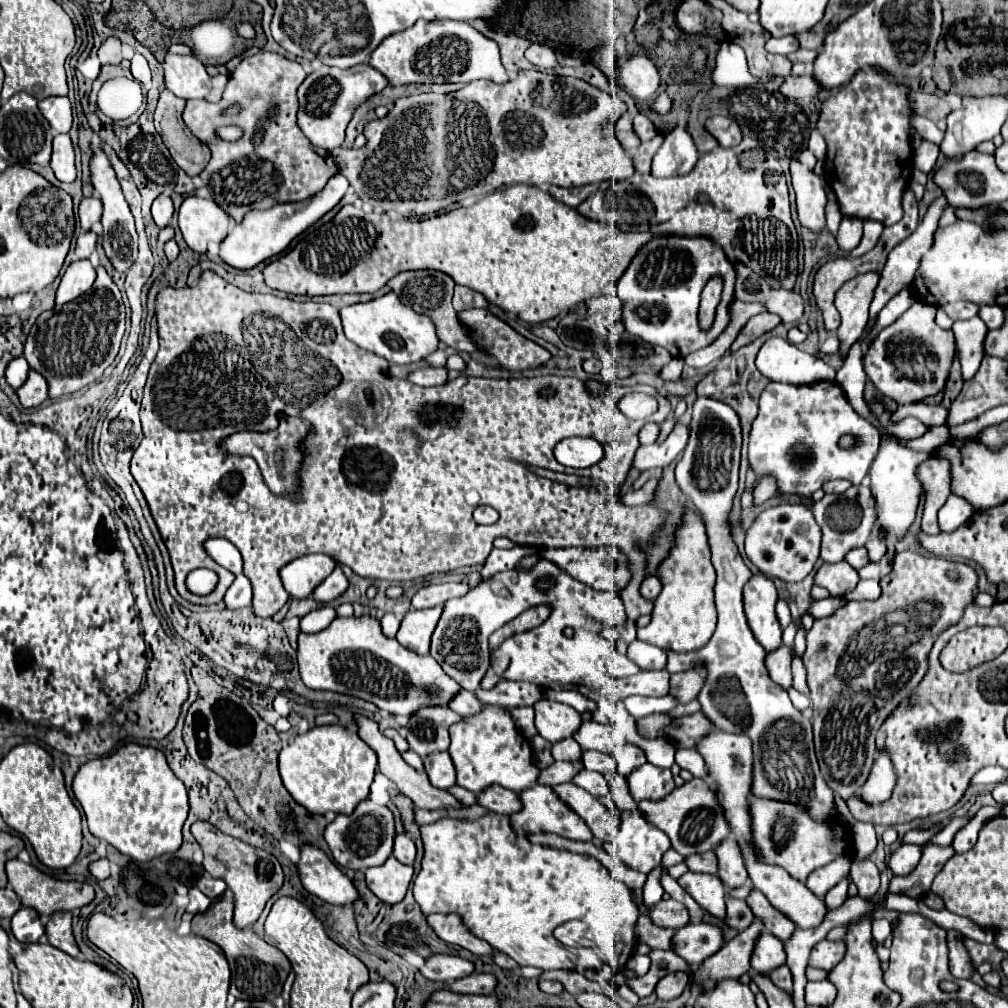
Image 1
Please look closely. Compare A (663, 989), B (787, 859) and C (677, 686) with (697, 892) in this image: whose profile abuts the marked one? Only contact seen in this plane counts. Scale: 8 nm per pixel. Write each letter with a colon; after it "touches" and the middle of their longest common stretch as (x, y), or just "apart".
A: apart
B: apart
C: apart

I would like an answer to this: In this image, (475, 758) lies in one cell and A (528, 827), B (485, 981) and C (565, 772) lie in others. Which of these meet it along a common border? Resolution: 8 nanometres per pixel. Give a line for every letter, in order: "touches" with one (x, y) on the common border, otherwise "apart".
A: touches (527, 788)
B: apart
C: touches (537, 776)

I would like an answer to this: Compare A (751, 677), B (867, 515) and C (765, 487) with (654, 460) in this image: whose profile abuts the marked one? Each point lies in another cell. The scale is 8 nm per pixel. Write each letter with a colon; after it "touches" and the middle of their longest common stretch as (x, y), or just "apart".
A: touches (687, 440)
B: apart
C: apart

